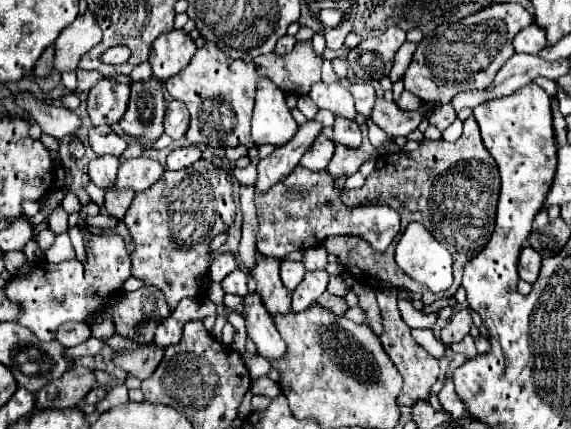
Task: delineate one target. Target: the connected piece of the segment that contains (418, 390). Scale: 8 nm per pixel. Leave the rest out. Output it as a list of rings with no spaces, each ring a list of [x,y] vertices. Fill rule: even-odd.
[[[380,288],[376,290],[376,299],[384,327],[380,335],[380,341],[384,351],[388,353],[388,357],[392,359],[392,363],[398,367],[398,371],[404,377],[404,387],[402,387],[402,393],[398,395],[398,403],[412,407],[418,401],[428,401],[430,387],[436,383],[440,371],[438,371],[438,359],[432,357],[424,347],[420,347],[411,336],[410,328],[403,321],[397,306],[397,294],[398,290],[396,288]]]

